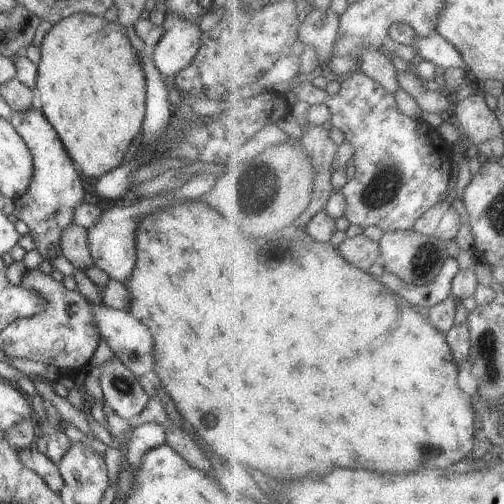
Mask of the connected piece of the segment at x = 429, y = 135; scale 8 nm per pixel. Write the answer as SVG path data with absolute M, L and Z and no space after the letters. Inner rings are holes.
M364 70L354 73L342 83L342 87L336 94L329 94L328 90L320 89L312 84L312 79L294 83L292 88L299 101L308 102L311 106L330 106L333 112L332 124L340 128L354 146L356 153L352 163L356 167L356 176L348 180L342 188L342 192L348 197L349 207L345 216L351 224L357 224L364 228L377 226L386 232L414 229L418 220L431 208L447 200L450 184L454 181L454 144L446 141L436 127L424 121L422 118L412 118L400 110L396 94L390 92L380 81L374 80Z

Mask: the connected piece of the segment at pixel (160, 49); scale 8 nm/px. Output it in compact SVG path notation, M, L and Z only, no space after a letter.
M165 13L162 26L165 31L150 55L161 74L173 78L194 60L205 24L176 13Z

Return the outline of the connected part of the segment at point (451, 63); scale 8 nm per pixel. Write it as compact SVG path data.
M436 32L432 36L418 40L418 47L424 58L445 70L462 67L469 71L463 52L443 34Z

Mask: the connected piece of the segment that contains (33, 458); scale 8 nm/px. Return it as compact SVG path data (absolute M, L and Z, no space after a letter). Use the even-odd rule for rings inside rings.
M21 448L19 461L31 471L34 471L54 492L62 490L65 482L54 461L37 451L36 448Z

